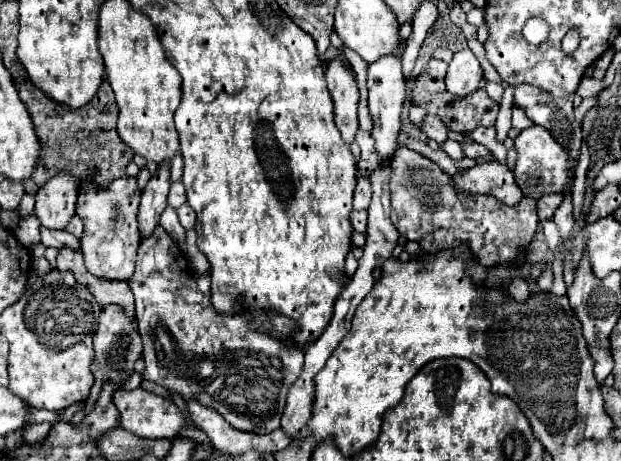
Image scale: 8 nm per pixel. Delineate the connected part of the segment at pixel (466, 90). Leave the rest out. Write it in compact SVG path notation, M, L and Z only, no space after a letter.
M466 48L456 52L446 72L446 90L456 98L466 98L480 88L482 80L482 68L472 50Z

